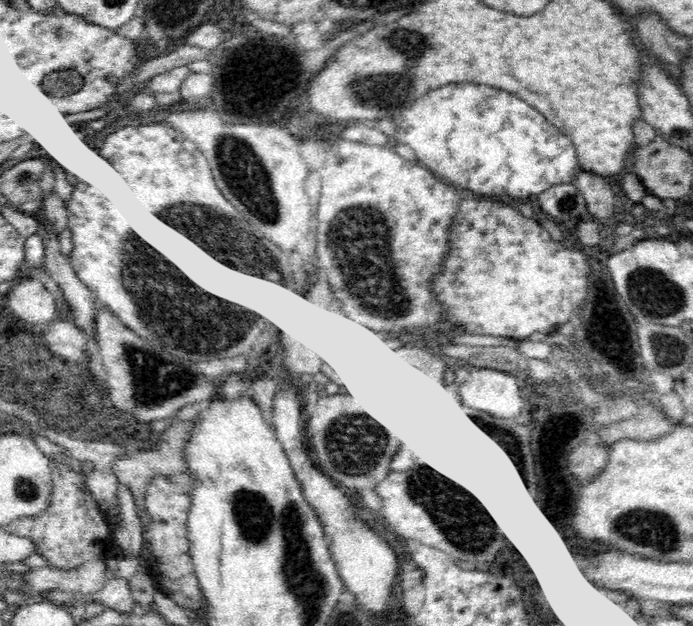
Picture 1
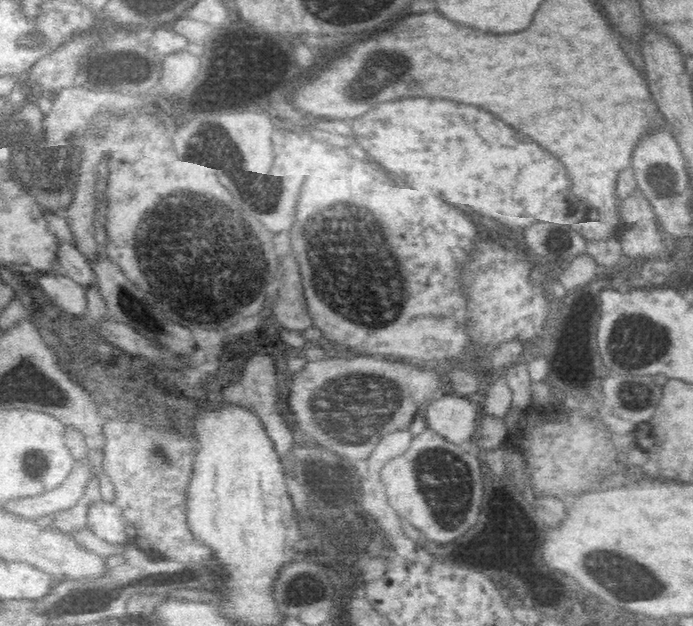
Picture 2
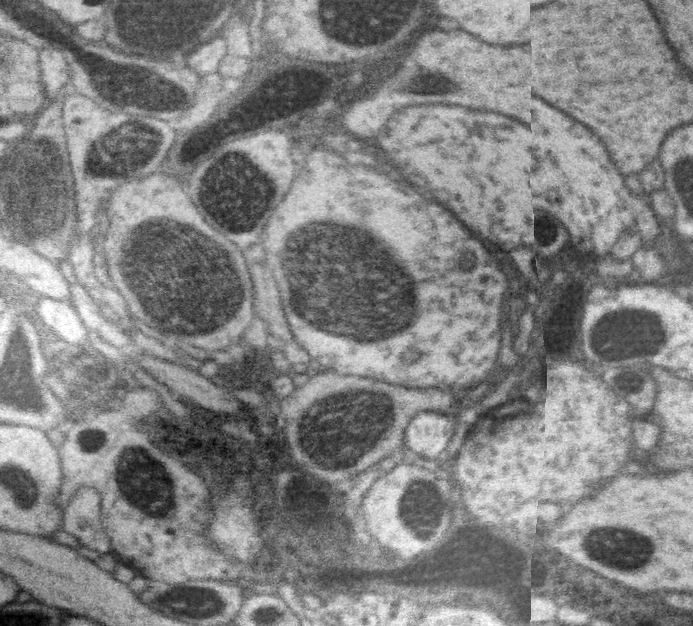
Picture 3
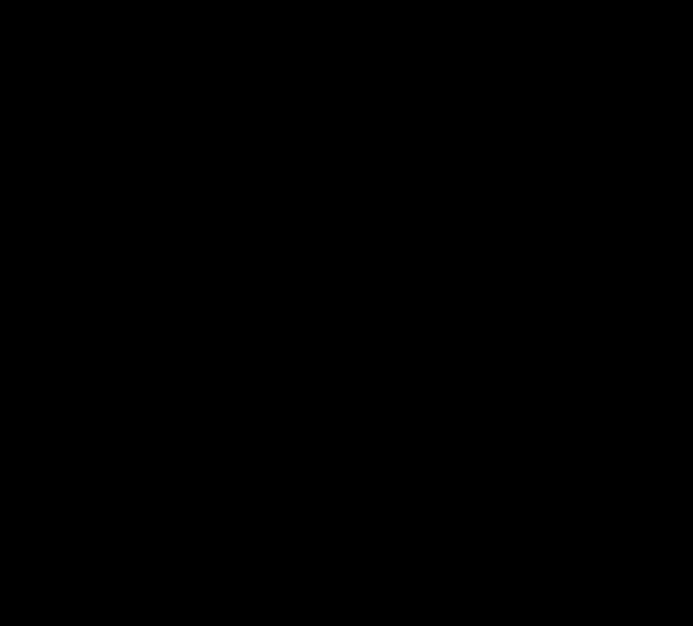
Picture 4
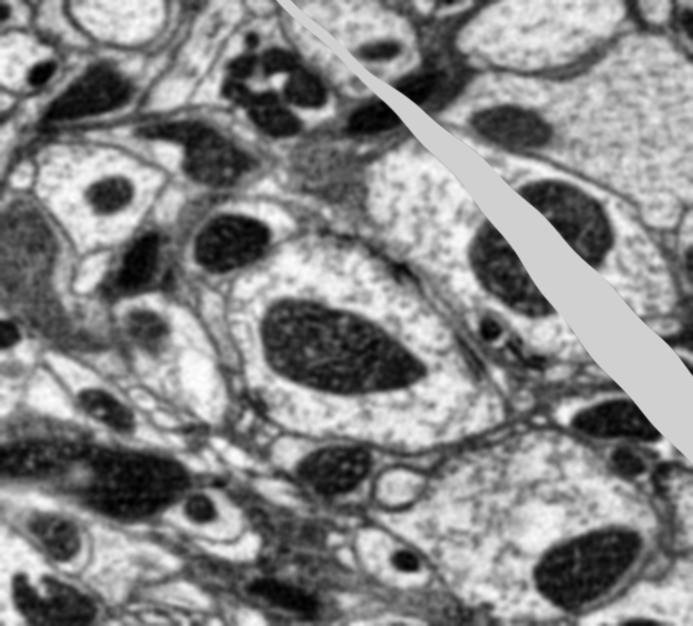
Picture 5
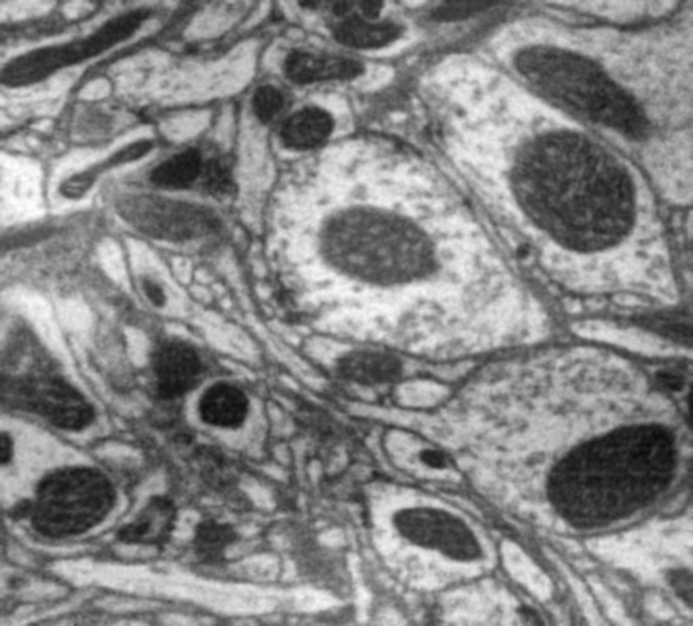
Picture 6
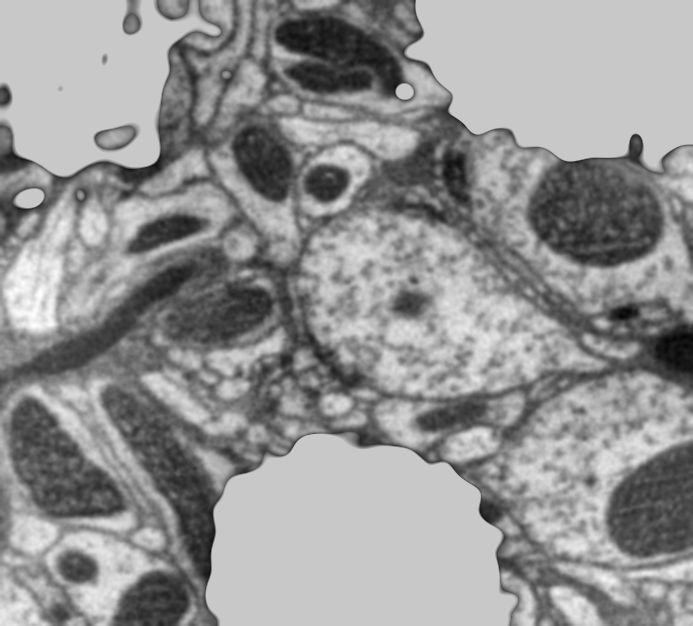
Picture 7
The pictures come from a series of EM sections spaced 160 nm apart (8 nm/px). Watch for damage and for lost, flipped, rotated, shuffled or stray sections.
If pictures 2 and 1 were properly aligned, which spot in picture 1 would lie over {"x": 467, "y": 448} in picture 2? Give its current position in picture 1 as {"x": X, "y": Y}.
{"x": 511, "y": 422}

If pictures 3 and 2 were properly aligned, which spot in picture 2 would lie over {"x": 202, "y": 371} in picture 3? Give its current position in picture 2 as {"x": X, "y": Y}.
{"x": 211, "y": 356}

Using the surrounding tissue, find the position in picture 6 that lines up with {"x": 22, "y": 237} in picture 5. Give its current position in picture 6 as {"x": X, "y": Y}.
{"x": 88, "y": 122}

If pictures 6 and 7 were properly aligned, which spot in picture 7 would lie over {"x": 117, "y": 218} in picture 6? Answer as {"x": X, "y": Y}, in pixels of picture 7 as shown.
{"x": 130, "y": 333}

